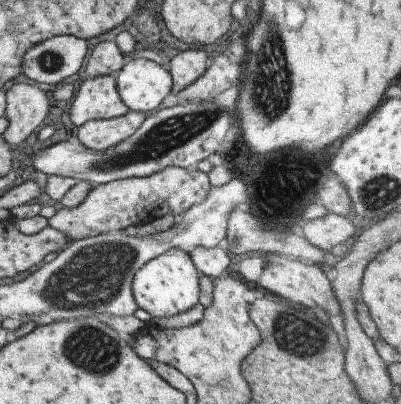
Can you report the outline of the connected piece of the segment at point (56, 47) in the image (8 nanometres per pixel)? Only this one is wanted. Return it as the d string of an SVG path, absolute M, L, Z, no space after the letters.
M57 35L25 52L23 74L39 84L59 86L63 80L77 74L89 50L85 39Z

